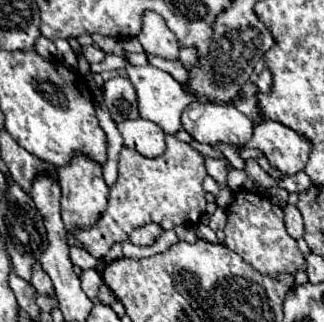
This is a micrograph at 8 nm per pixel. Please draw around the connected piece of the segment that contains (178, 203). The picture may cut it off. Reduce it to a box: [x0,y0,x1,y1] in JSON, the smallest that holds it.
[75,136,205,260]

